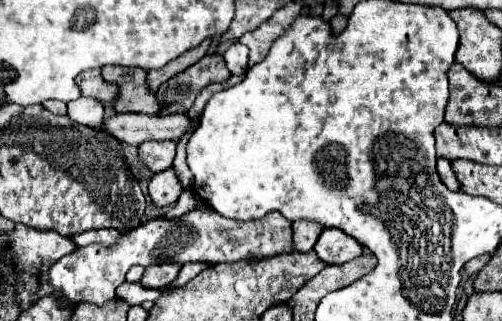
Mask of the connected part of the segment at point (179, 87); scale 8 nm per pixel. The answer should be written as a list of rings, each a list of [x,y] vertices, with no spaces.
[[[206,54],[202,60],[198,60],[196,64],[176,74],[174,78],[170,78],[158,88],[156,98],[158,98],[158,104],[162,106],[158,114],[164,114],[164,116],[186,114],[192,108],[196,94],[204,86],[212,82],[226,82],[230,76],[232,74],[228,72],[222,56]]]

